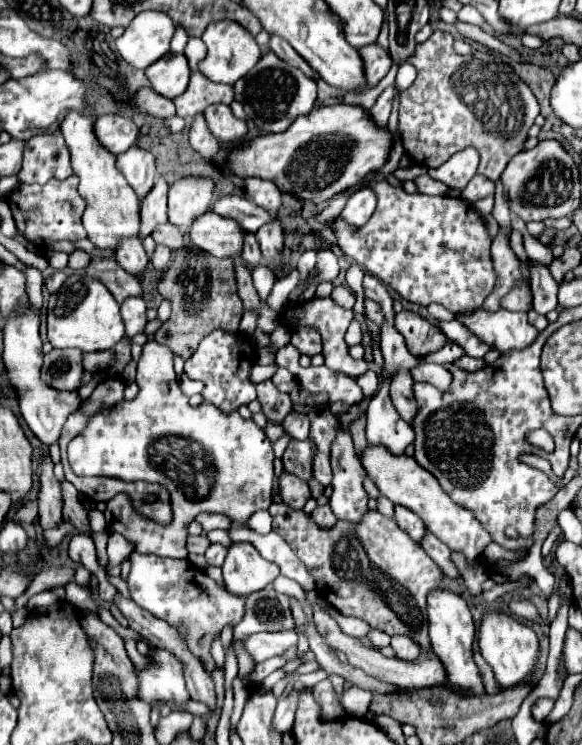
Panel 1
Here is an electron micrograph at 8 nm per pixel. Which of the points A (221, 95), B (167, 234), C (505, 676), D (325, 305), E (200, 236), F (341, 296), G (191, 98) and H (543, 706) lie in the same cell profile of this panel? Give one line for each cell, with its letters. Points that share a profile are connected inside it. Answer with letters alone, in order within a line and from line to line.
A G
B
C
D
E
F
H

